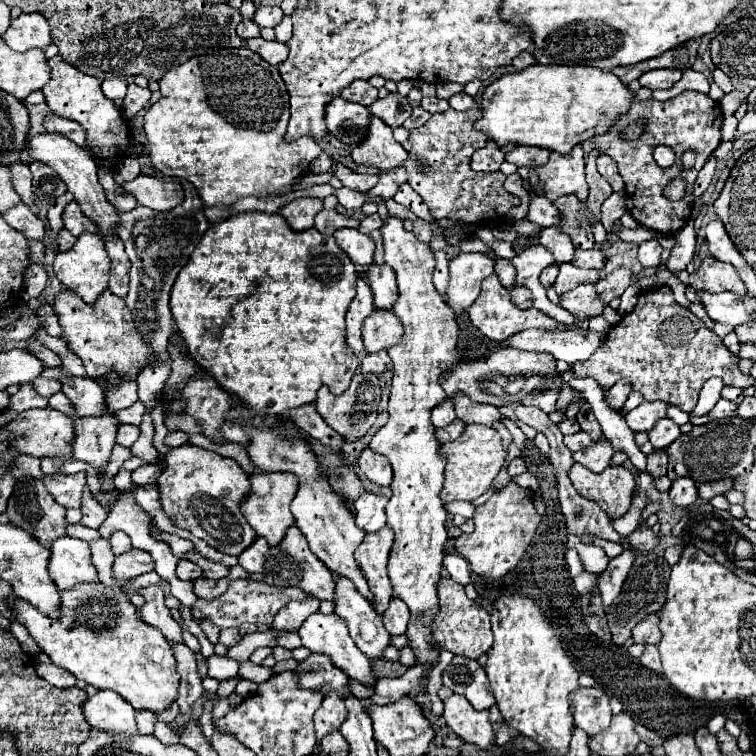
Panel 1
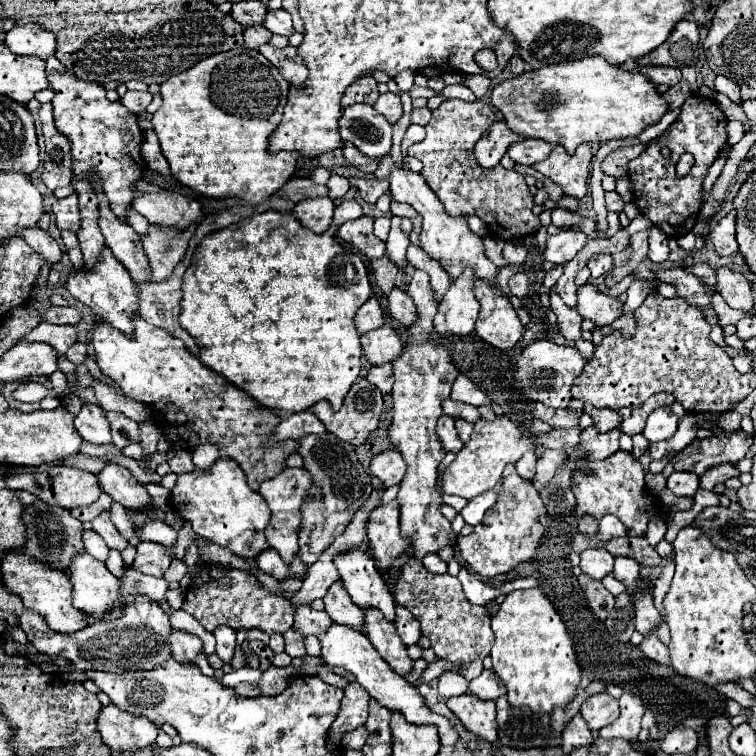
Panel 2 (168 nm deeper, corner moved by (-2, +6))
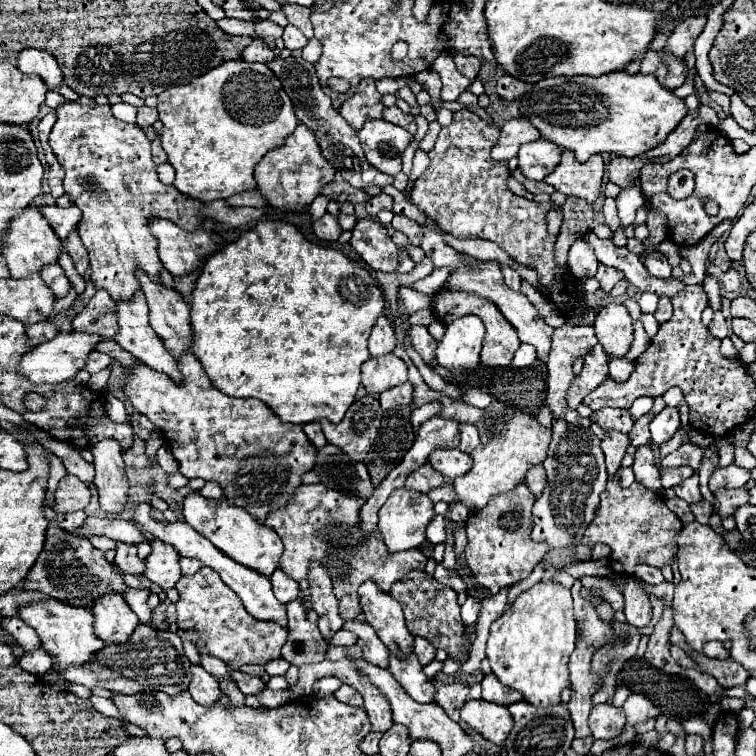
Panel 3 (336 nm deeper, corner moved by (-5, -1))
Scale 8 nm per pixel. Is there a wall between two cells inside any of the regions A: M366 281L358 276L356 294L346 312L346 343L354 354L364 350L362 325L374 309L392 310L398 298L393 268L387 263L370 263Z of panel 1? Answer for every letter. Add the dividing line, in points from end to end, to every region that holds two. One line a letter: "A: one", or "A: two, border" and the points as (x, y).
A: two, border (365, 282), (370, 289), (375, 308)

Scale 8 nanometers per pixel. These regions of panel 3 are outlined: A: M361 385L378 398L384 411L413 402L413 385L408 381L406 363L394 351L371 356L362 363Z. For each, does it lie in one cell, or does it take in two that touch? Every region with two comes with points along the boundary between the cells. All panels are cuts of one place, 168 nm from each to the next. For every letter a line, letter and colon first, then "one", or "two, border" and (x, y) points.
A: two, border (407, 381), (388, 387), (376, 396)

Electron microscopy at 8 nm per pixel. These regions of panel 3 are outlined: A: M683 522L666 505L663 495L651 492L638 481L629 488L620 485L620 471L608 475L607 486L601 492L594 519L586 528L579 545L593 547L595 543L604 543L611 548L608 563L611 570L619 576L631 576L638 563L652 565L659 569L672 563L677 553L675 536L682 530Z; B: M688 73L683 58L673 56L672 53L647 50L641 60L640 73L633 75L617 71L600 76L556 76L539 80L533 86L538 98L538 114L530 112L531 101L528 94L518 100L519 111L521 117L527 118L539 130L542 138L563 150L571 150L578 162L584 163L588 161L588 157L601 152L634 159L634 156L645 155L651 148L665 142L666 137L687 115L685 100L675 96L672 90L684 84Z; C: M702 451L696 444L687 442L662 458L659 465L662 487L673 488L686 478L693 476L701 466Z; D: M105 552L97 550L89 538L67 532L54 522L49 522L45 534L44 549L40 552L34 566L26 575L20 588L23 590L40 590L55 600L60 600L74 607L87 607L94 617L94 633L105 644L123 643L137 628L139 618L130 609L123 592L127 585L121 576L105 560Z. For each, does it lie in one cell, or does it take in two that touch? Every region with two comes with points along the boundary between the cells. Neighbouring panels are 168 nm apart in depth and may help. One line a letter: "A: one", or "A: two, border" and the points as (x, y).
A: one
B: two, border (640, 73), (652, 74), (671, 91)
C: two, border (660, 469), (678, 465), (689, 465), (695, 471)
D: two, border (122, 593), (115, 590), (106, 591), (100, 594), (88, 607)

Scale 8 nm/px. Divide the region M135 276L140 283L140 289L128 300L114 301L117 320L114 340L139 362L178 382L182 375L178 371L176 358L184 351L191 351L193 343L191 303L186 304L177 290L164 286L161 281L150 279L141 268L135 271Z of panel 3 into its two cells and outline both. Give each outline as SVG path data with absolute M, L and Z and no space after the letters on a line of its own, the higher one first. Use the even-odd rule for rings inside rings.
M141 268L135 271L135 276L148 304L150 327L158 334L159 339L163 340L163 347L166 347L167 352L175 358L184 351L191 351L193 343L193 329L190 325L191 303L186 304L177 290L164 286L161 281L150 279Z
M139 289L128 300L115 300L115 315L117 320L117 331L114 340L126 352L130 352L139 362L143 362L150 368L170 376L175 382L181 380L181 372L178 371L176 358L173 357L167 348L163 347L163 340L159 339L158 334L150 327L149 308L145 296Z

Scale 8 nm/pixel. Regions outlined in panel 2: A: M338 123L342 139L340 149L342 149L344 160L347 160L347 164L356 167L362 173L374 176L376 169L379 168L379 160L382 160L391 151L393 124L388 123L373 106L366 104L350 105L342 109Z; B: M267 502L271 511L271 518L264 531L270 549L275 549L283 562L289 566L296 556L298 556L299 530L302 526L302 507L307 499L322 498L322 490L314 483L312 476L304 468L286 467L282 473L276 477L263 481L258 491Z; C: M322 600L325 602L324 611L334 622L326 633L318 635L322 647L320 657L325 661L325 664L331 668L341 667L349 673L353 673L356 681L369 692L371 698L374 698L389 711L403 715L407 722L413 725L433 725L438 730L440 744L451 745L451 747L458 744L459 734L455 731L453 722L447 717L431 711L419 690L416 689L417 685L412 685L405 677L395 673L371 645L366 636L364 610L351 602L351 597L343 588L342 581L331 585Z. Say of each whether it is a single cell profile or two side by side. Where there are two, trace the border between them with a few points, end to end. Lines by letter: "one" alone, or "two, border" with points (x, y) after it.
A: two, border (342, 140), (350, 141), (366, 156), (378, 160)
B: one
C: two, border (334, 623), (345, 624), (365, 634)

